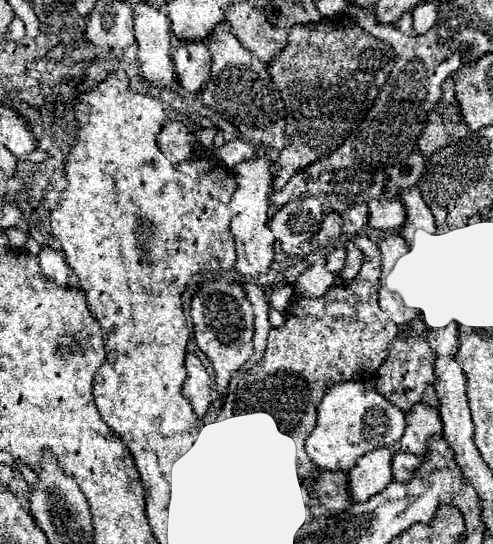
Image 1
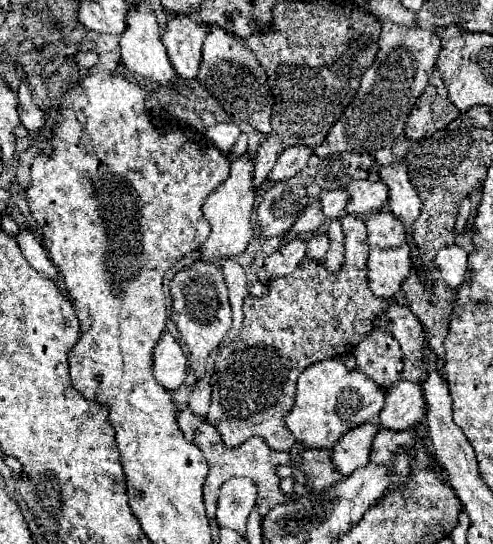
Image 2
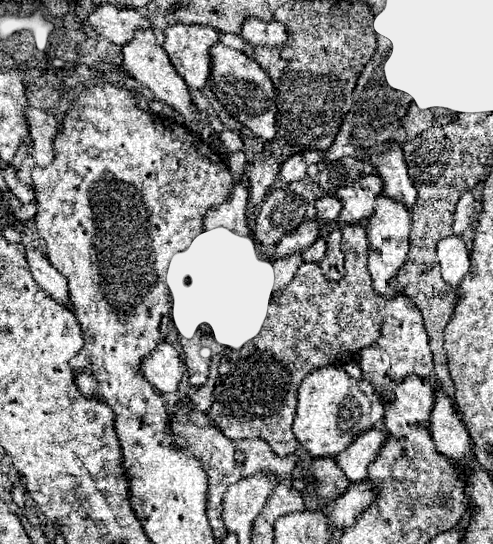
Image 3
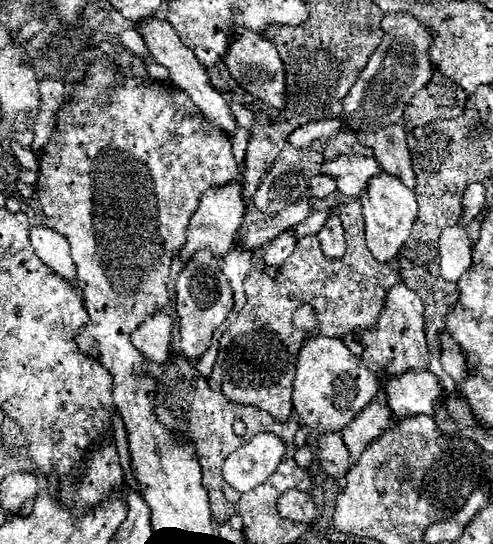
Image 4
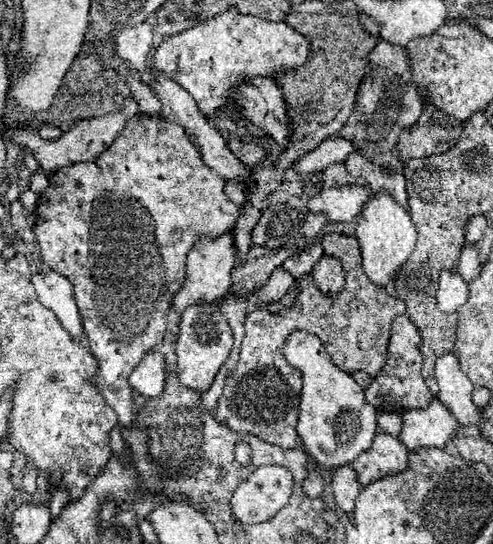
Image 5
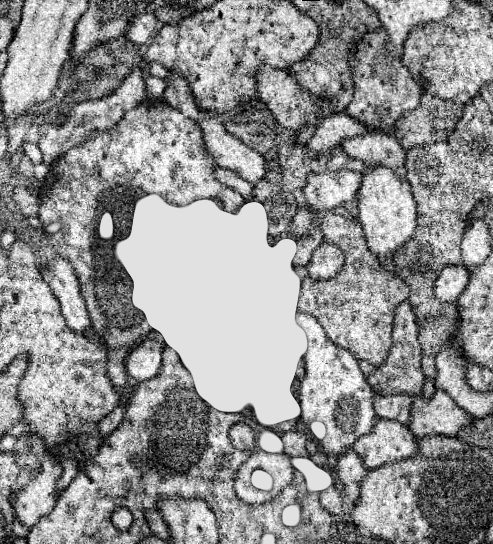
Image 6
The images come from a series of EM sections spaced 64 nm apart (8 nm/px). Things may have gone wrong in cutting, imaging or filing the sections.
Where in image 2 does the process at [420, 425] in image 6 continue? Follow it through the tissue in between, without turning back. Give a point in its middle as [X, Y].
[405, 408]

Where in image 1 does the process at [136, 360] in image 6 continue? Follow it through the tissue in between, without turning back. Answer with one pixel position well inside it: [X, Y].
[197, 389]

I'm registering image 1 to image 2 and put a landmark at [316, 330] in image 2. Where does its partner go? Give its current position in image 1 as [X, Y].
[340, 354]

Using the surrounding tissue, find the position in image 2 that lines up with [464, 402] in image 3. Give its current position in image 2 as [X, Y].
[465, 409]

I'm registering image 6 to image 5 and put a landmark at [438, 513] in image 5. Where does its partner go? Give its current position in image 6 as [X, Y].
[437, 499]

